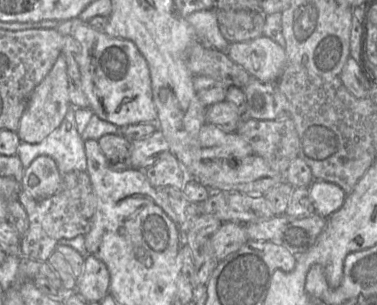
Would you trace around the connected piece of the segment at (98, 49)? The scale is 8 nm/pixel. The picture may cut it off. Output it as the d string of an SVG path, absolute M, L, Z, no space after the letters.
M79 18L74 24L73 37L81 47L79 68L88 108L100 119L120 128L142 122L156 124L158 114L150 71L137 46L130 40L108 36Z

